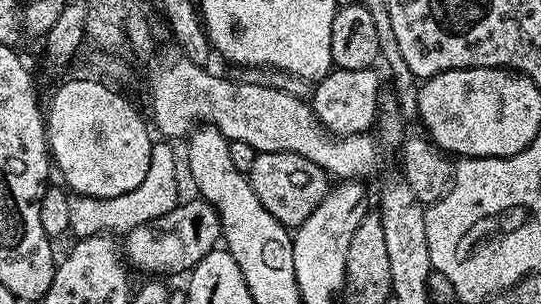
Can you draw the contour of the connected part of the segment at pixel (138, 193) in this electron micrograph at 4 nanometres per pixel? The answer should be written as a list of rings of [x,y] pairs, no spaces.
[[[166,141],[151,146],[148,172],[144,180],[133,191],[112,197],[90,197],[70,194],[68,199],[70,233],[79,240],[108,233],[125,235],[138,226],[149,224],[152,219],[166,215],[180,203],[178,197],[178,171],[176,157]]]

